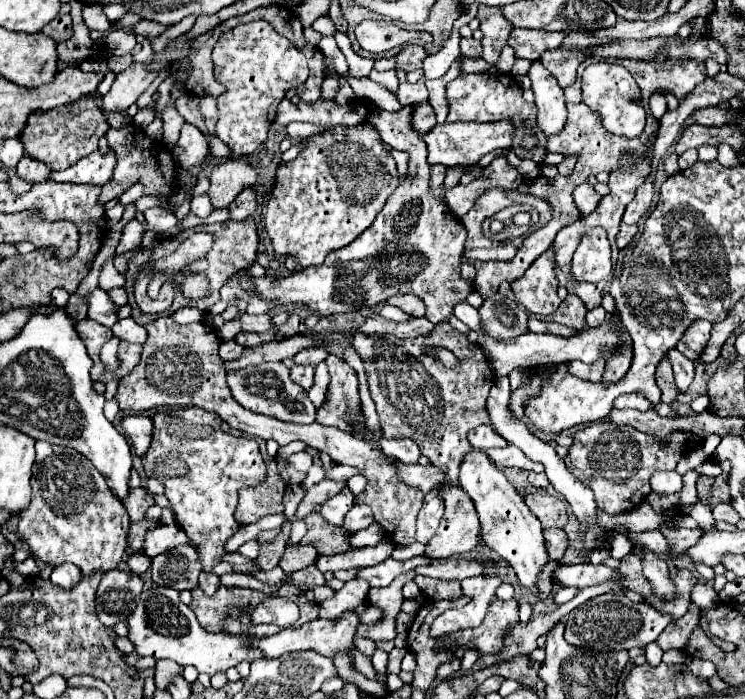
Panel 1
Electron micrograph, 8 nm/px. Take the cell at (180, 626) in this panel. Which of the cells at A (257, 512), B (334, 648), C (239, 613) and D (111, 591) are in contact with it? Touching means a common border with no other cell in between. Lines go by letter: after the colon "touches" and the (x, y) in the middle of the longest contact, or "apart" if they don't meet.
A: apart
B: touches (258, 648)
C: touches (216, 632)
D: touches (136, 605)

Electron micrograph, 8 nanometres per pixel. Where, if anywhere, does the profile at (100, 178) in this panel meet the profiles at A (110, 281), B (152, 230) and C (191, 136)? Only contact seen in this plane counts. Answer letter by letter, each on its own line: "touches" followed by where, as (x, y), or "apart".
A: apart
B: apart
C: apart

